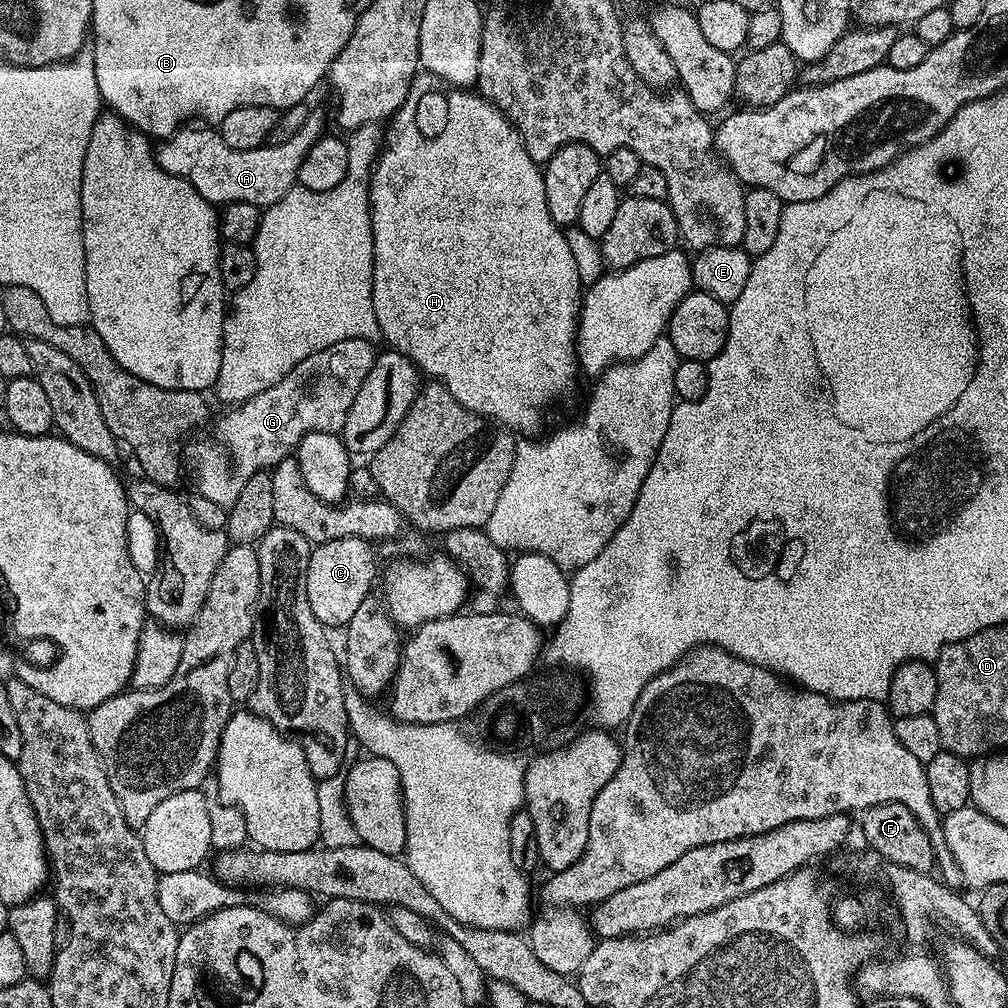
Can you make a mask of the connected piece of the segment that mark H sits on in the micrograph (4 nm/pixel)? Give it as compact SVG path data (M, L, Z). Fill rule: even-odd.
M427 74L417 75L412 81L412 89L388 126L382 140L382 151L376 158L372 178L368 182L368 209L372 215L374 238L372 301L380 335L392 343L389 345L395 351L412 359L425 377L450 390L462 406L509 430L528 432L539 422L540 411L555 396L562 395L571 386L572 379L578 376L576 321L582 299L582 285L576 265L578 256L572 253L564 237L565 229L556 224L554 218L550 218L550 210L546 210L546 186L541 165L534 163L530 154L526 154L526 146L522 146L522 138L516 133L515 126L491 100L472 90L451 86L443 88L441 81Z

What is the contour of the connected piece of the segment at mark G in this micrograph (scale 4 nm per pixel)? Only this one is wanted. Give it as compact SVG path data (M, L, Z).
M367 340L338 342L318 354L310 354L282 382L270 386L244 404L227 409L228 413L216 424L216 440L228 451L232 464L224 452L208 444L192 448L192 472L196 475L195 491L218 506L231 509L242 493L244 483L255 472L275 468L278 462L289 459L308 432L343 433L346 414L354 402L354 394L362 386L370 366L376 361L377 349Z

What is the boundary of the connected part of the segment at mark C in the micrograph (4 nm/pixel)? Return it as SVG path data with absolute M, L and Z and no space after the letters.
M357 536L338 538L313 547L306 569L306 602L310 602L314 618L318 618L318 622L325 629L343 629L350 622L350 618L354 618L358 606L362 606L362 598L373 595L376 556L372 553L372 548L369 541Z

